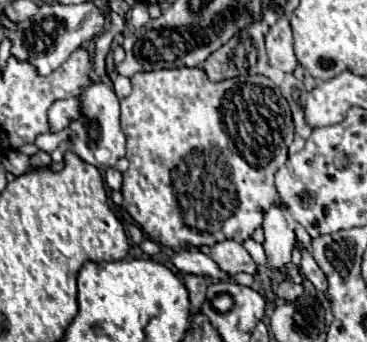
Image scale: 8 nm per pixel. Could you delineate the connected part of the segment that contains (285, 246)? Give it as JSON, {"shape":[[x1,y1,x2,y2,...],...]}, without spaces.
{"shape":[[272,203,272,207,264,213,262,229,266,235,264,251,268,257,268,267,280,269,286,263,290,263,290,255,292,255,296,237,290,227,290,221,286,219,284,209,280,209,280,205]]}

